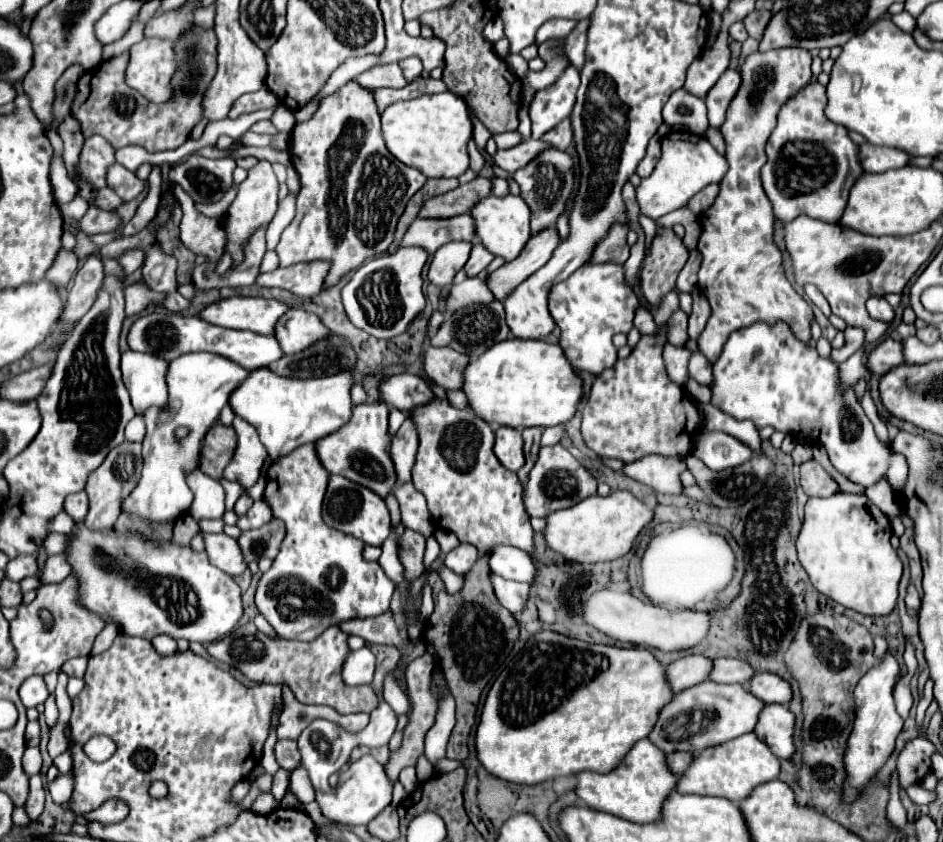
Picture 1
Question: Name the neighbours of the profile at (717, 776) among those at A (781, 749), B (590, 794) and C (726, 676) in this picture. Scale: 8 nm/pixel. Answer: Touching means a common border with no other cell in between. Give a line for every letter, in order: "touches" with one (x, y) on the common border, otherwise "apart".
A: touches (766, 745)
B: touches (676, 782)
C: apart

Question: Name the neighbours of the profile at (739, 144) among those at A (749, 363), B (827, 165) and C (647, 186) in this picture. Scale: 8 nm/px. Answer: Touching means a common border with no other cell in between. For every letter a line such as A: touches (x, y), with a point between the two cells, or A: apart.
A: touches (764, 323)
B: touches (766, 154)
C: touches (727, 169)

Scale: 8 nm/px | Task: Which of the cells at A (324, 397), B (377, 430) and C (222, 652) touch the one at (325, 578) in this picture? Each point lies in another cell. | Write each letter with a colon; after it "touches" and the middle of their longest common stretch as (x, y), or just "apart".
A: touches (292, 450)
B: touches (319, 459)
C: touches (304, 640)

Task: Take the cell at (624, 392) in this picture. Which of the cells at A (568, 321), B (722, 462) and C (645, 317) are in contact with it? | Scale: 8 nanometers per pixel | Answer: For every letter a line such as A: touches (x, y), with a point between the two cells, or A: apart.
A: touches (606, 367)
B: touches (693, 441)
C: touches (651, 334)

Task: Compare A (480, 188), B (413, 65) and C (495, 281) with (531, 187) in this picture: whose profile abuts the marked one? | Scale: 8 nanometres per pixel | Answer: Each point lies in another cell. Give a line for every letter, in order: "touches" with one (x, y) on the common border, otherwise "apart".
A: apart
B: apart
C: touches (543, 230)

